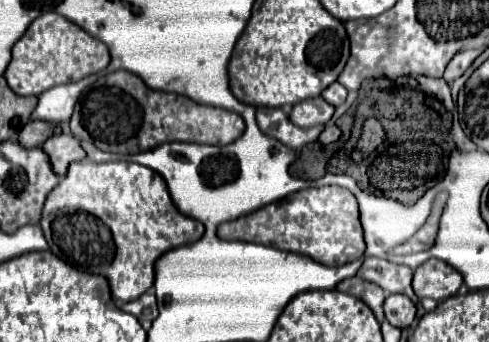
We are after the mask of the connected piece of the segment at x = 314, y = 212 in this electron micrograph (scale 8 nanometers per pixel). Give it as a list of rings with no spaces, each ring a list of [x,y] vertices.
[[[317,187],[303,189],[289,195],[287,199],[289,201],[285,201],[285,211],[283,201],[277,201],[235,221],[221,223],[219,237],[301,253],[325,265],[345,265],[363,257],[365,241],[359,221],[359,207],[351,191],[341,187]]]

